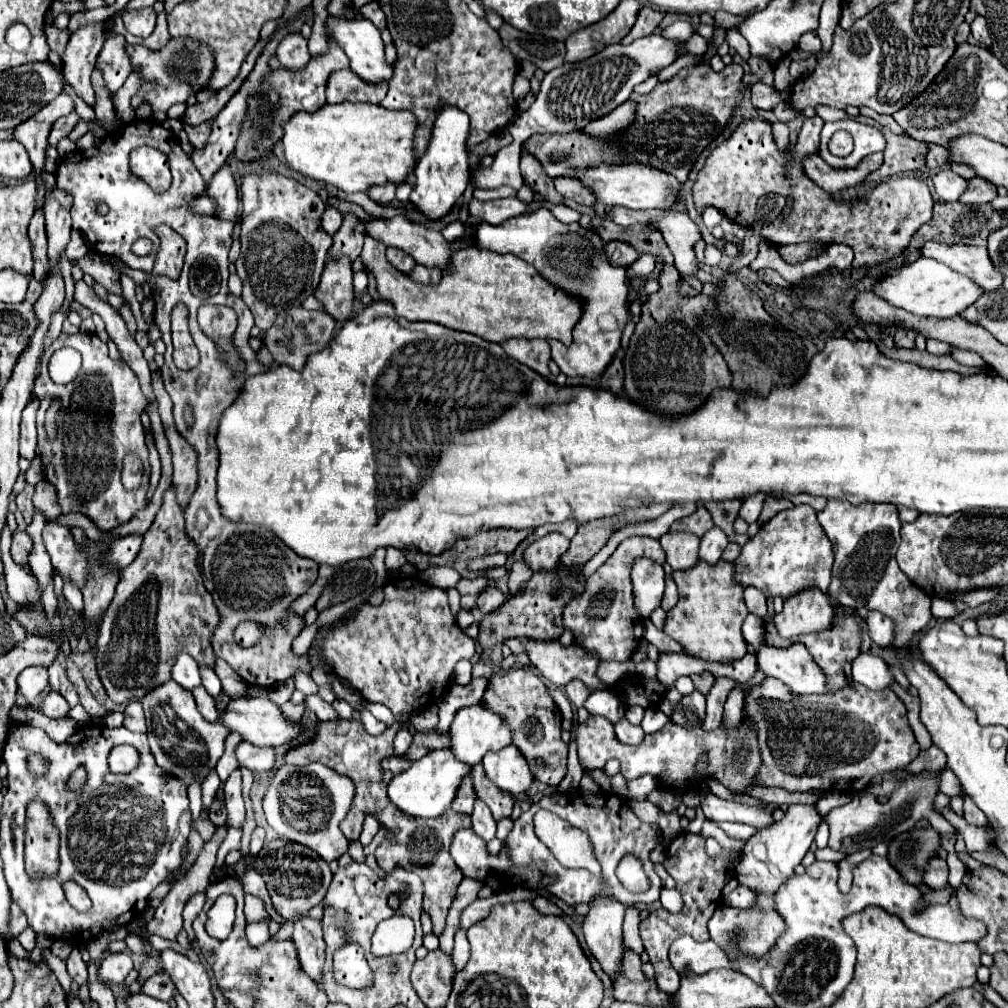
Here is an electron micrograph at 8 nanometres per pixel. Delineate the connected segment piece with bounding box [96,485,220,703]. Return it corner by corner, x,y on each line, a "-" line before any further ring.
172,485
166,489
162,507
150,525
150,529
142,535
142,549
138,557
120,573
120,581
116,585
114,599
104,613
100,623
96,661
102,685
106,687
110,699
114,703
126,703
130,699
142,699
146,693
156,689
162,683
172,679
172,661
176,653
190,653
198,665
214,667
216,655
212,651
212,633
220,625
220,613
212,595
204,587
200,569
198,569
198,549
196,543
184,533
184,509
176,501
176,489

